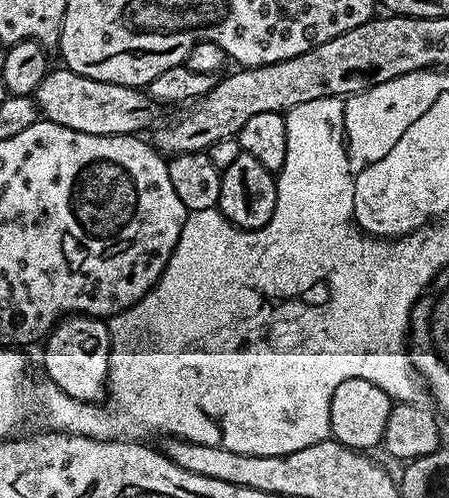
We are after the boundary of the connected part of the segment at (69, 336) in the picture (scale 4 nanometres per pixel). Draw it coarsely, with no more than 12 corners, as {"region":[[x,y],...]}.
{"region":[[70,315],[43,342],[44,376],[71,399],[107,393],[109,327]]}

